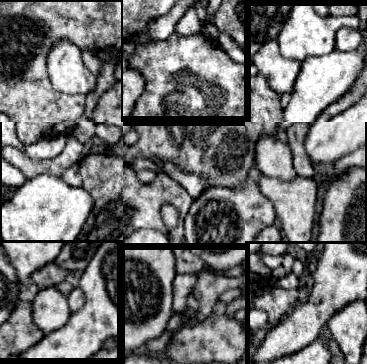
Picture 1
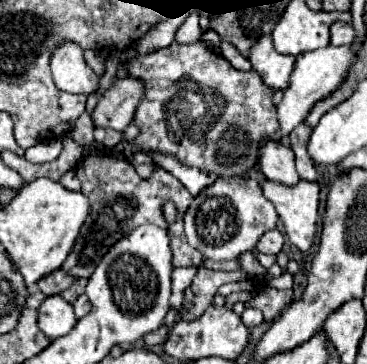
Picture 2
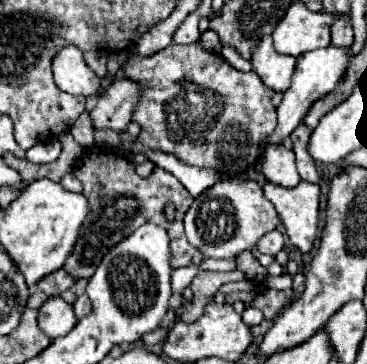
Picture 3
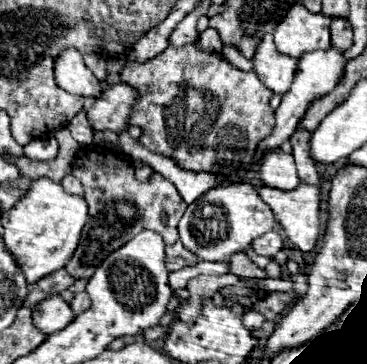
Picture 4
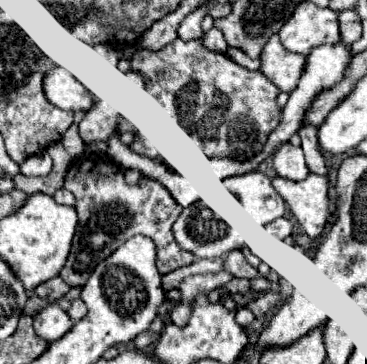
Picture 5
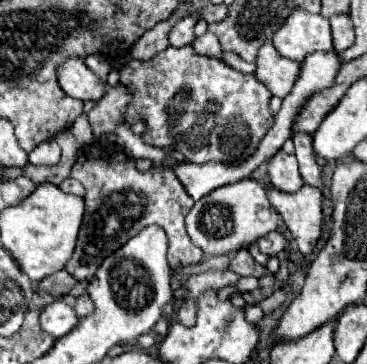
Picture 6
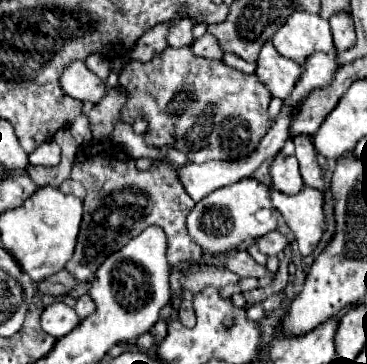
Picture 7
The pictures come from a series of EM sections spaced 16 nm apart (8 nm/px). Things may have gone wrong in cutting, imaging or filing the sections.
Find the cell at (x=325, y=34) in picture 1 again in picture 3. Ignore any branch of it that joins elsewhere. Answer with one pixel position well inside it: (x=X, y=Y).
(x=302, y=31)

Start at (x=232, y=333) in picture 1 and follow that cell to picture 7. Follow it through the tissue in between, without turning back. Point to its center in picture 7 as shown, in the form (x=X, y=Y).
(x=187, y=350)

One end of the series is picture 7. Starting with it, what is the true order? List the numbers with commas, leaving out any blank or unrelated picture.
7, 6, 5, 4, 3, 2, 1

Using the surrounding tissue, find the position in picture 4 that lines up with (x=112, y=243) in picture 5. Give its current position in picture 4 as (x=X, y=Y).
(x=123, y=238)

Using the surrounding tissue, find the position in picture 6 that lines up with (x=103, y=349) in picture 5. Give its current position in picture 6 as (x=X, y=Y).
(x=108, y=347)

